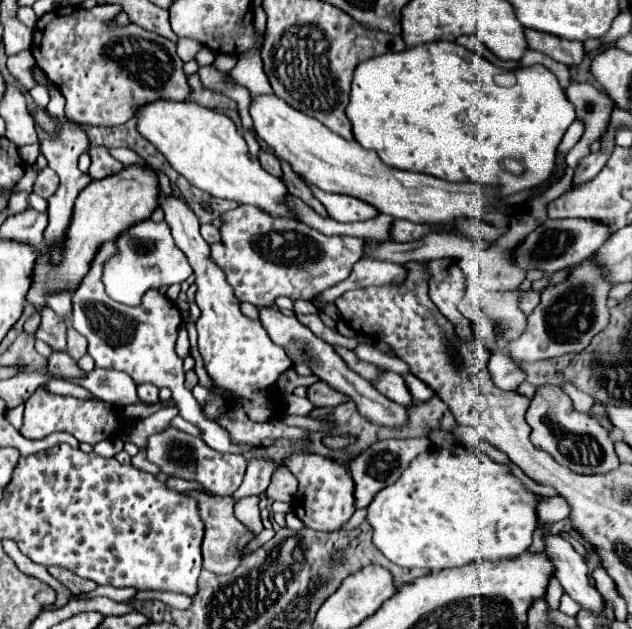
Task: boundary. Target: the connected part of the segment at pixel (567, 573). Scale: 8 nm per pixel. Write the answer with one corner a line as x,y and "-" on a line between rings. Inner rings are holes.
547,535
547,547
545,553
549,553
549,559
555,565
555,577
559,579
565,593
585,611
601,613
605,607
605,601
601,593
589,583
589,569
583,561
583,557
571,547
569,541
561,537

